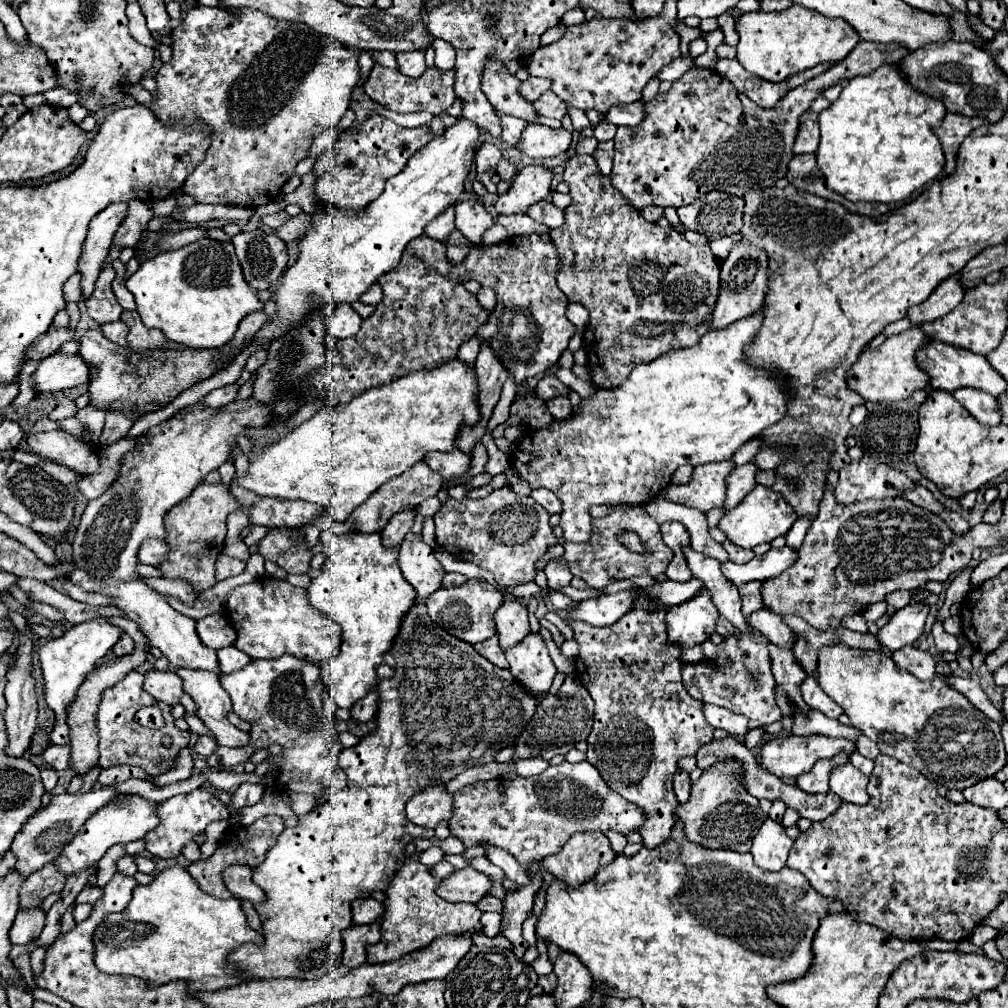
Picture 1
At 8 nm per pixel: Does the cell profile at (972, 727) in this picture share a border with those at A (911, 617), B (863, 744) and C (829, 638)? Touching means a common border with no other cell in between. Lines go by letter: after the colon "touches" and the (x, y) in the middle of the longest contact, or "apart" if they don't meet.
A: touches (884, 652)
B: touches (873, 741)
C: touches (843, 645)

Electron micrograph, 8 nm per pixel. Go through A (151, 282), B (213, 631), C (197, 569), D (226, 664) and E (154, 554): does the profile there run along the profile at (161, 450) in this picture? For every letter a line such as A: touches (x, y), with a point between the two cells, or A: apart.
A: apart
B: touches (201, 640)
C: touches (174, 506)
D: touches (218, 663)
E: touches (142, 543)

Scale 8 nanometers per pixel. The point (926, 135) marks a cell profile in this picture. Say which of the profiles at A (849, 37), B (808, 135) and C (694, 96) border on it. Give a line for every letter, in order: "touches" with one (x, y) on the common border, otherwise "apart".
A: apart
B: touches (818, 127)
C: touches (871, 72)

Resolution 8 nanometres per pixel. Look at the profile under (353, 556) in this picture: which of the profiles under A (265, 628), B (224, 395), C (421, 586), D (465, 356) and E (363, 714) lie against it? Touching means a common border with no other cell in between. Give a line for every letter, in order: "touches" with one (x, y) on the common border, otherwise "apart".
A: touches (333, 619)
B: apart
C: touches (403, 575)
D: apart
E: touches (361, 698)

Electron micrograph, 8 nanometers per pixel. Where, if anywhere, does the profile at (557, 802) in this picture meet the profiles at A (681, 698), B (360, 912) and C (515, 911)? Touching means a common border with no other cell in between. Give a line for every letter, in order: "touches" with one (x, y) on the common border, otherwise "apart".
A: touches (617, 791)
B: apart
C: touches (531, 868)

